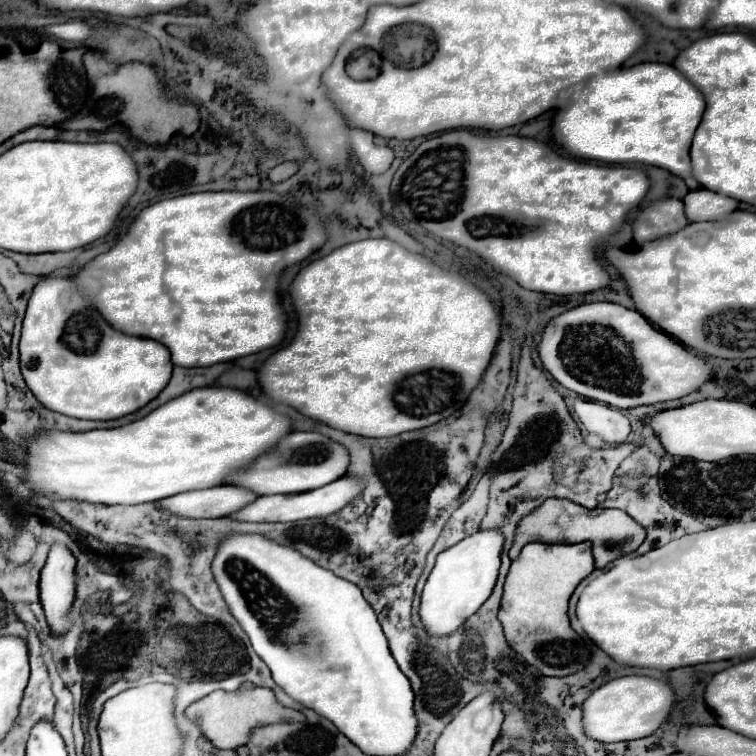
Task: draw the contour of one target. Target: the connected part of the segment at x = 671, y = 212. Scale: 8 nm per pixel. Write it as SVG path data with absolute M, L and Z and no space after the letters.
M661 199L651 203L639 213L633 223L633 235L637 243L647 243L665 235L673 235L691 221L685 215L685 207L679 199Z

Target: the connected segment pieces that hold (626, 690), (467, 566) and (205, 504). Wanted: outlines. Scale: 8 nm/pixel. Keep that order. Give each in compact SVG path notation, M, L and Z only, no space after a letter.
M643 675L619 677L595 689L589 695L589 699L583 705L583 727L591 739L601 743L643 739L653 735L669 719L669 715L675 709L675 701L675 689L663 679Z
M479 529L465 537L465 541L459 541L437 555L437 563L423 587L419 611L423 625L431 635L443 637L453 633L487 601L497 581L503 545L505 537L499 529Z
M219 485L213 489L201 489L201 491L187 491L173 497L167 497L159 501L163 509L169 509L175 515L201 519L201 517L225 517L231 515L245 505L253 503L257 499L257 493L235 487L235 485Z

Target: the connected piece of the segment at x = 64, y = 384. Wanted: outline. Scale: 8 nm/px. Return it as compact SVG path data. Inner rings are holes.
M47 275L43 277L29 299L27 313L23 319L23 335L19 343L21 351L21 373L33 395L51 411L77 417L77 419L119 419L145 407L155 399L171 379L171 355L169 349L153 339L125 335L111 329L103 315L93 307L89 297L79 291L73 277Z

